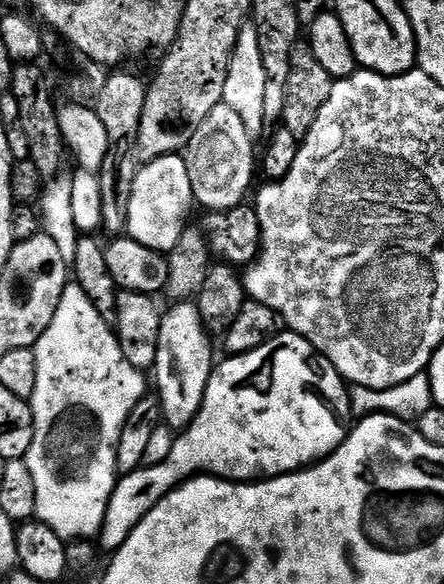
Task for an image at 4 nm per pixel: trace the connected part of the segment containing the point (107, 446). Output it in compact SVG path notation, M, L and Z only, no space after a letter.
M79 287L62 291L58 311L50 319L50 327L35 345L38 363L38 383L30 398L34 415L34 443L27 455L30 475L34 478L36 495L35 520L50 527L65 539L92 539L97 536L106 519L106 507L118 480L116 448L126 427L130 411L146 396L145 374L134 368L122 355L113 326L94 307L94 303Z

